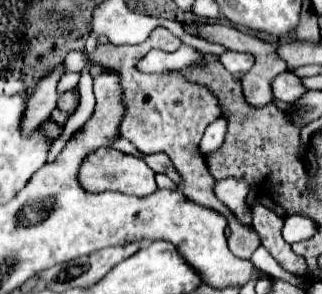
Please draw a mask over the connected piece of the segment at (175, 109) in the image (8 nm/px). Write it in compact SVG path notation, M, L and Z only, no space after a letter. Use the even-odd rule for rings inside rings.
M157 26L145 42L135 44L135 46L127 46L127 44L117 46L117 44L111 44L111 42L109 44L99 44L97 42L97 48L95 48L91 57L87 57L87 62L115 69L121 74L123 104L125 104L125 114L123 114L123 120L119 124L121 136L127 138L131 144L135 144L135 148L141 154L165 152L171 158L175 170L181 176L179 190L191 202L223 214L227 218L229 228L231 228L229 250L239 258L251 258L253 250L259 248L259 244L261 244L259 234L253 230L253 226L241 224L237 220L237 216L221 200L217 200L215 190L213 190L215 178L209 174L209 170L205 166L205 158L197 150L205 128L221 116L217 98L205 86L191 84L191 82L183 80L183 76L176 70L169 70L160 74L141 74L141 72L135 70L137 60L141 60L151 48L161 48L161 50L173 52L179 46L181 46L179 38L175 38L167 28ZM145 96L149 96L151 102L145 102Z

